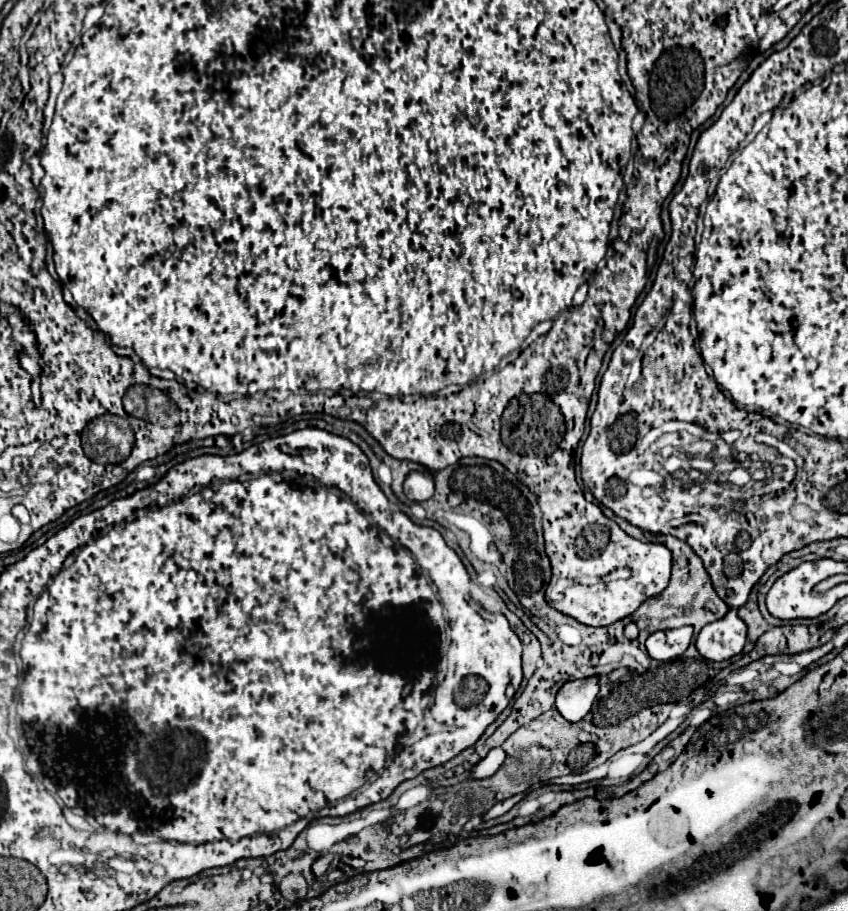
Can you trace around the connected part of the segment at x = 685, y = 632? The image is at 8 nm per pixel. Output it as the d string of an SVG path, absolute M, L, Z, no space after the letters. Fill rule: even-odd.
M682 626L682 628L676 628L676 630L654 632L646 640L648 654L654 660L664 660L664 662L674 660L674 658L678 658L686 652L686 648L692 642L692 634L694 634L694 626Z

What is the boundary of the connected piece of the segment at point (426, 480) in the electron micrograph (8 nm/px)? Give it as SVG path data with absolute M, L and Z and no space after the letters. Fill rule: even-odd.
M418 470L411 472L404 480L404 494L413 502L423 502L434 494L434 480Z

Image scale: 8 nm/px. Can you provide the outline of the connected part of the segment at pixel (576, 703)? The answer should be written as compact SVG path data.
M570 680L556 696L556 710L568 722L580 722L592 708L598 694L596 680Z

